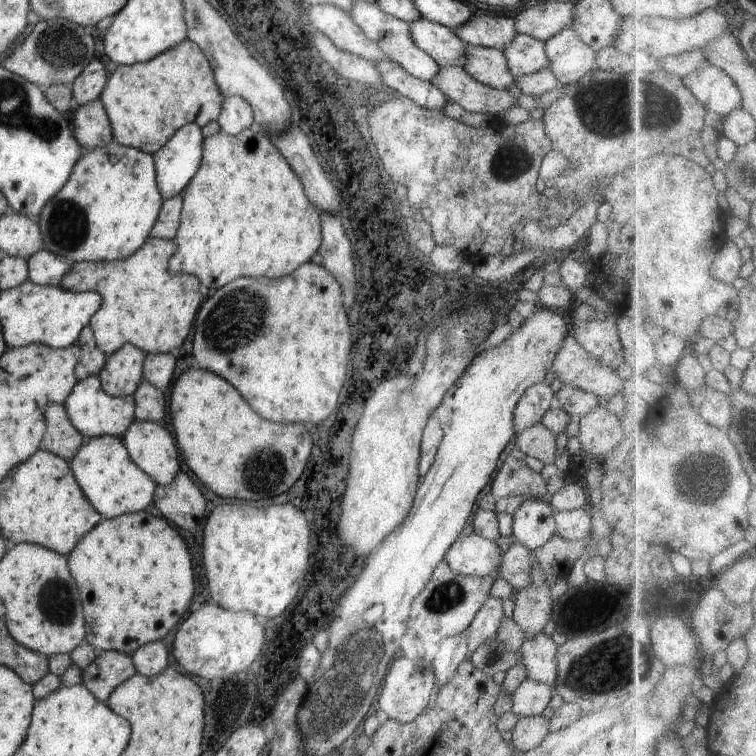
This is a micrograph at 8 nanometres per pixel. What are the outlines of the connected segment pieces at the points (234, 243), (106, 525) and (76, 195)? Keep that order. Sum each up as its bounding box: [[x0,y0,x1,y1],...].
[[169,127,322,290],[67,510,196,655],[36,141,165,263]]

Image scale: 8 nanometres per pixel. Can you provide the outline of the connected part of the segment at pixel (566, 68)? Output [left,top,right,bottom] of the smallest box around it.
[545,28,596,85]

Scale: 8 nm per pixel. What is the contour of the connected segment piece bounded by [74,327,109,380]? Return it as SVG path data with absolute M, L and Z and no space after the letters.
M90 327L82 328L76 344L80 345L80 360L78 360L76 368L74 368L76 378L80 380L88 376L96 376L104 368L104 364L106 364L109 355L104 354L96 346Z

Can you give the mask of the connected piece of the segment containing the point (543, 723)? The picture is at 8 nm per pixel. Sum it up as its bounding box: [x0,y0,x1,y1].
[512,715,550,753]

